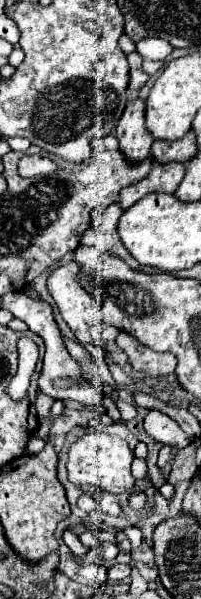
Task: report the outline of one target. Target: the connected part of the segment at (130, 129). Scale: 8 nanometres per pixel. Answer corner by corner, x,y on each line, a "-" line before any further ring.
133,99
127,103
123,117
117,123
117,139
119,149
131,161
141,161
149,155
151,149
151,135
147,135
145,125
145,101

